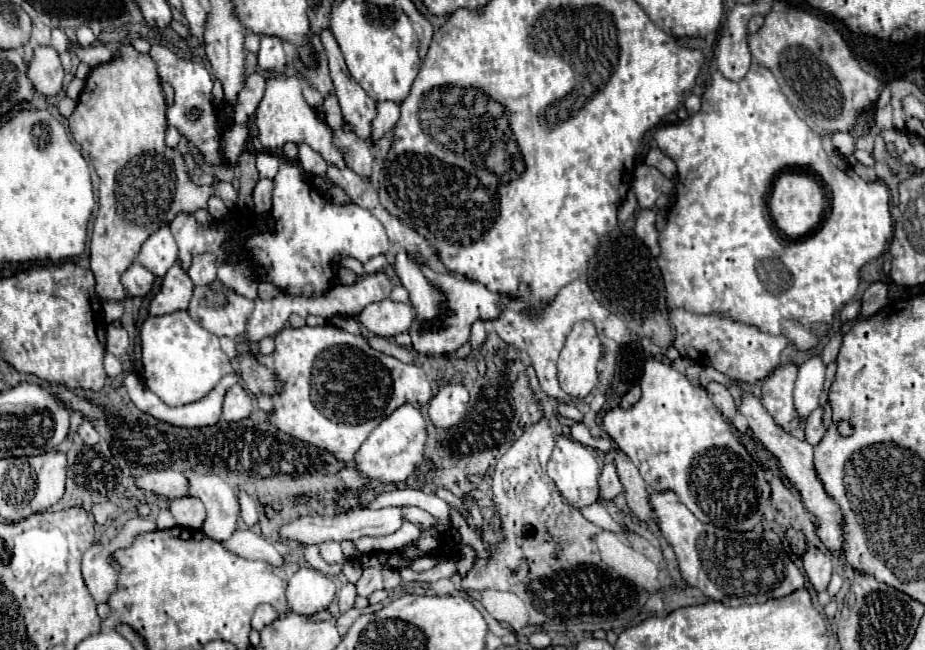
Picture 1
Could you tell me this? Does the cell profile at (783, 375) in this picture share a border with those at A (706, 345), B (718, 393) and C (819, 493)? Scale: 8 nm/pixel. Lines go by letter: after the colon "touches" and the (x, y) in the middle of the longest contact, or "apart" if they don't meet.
A: touches (769, 374)
B: apart
C: touches (772, 418)

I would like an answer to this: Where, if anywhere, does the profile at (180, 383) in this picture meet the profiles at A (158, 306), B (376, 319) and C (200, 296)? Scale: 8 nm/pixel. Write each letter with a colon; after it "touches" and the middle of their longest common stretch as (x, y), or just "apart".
A: touches (169, 313)
B: apart
C: touches (201, 325)

